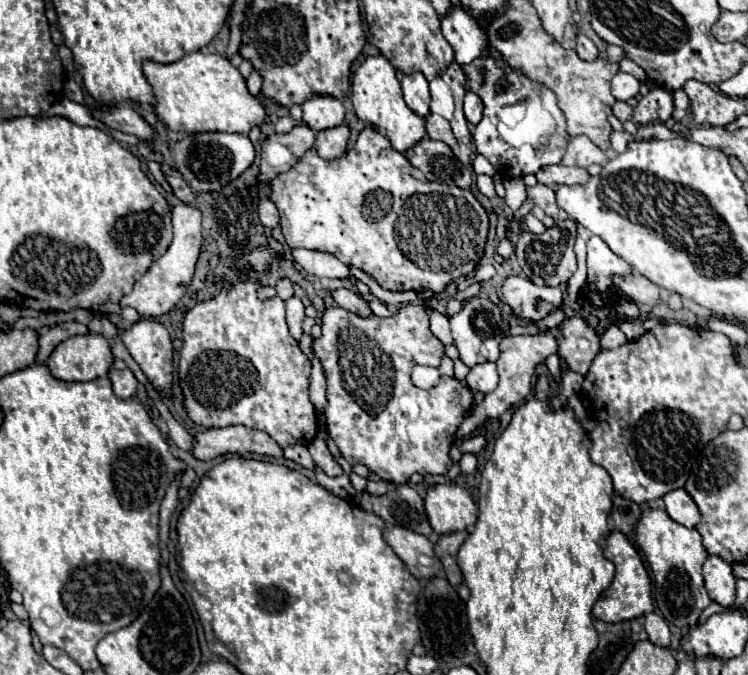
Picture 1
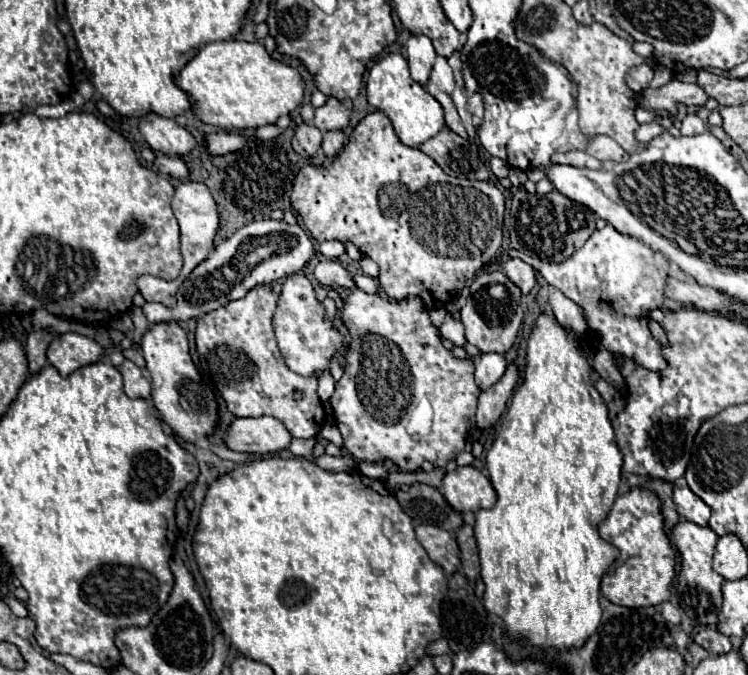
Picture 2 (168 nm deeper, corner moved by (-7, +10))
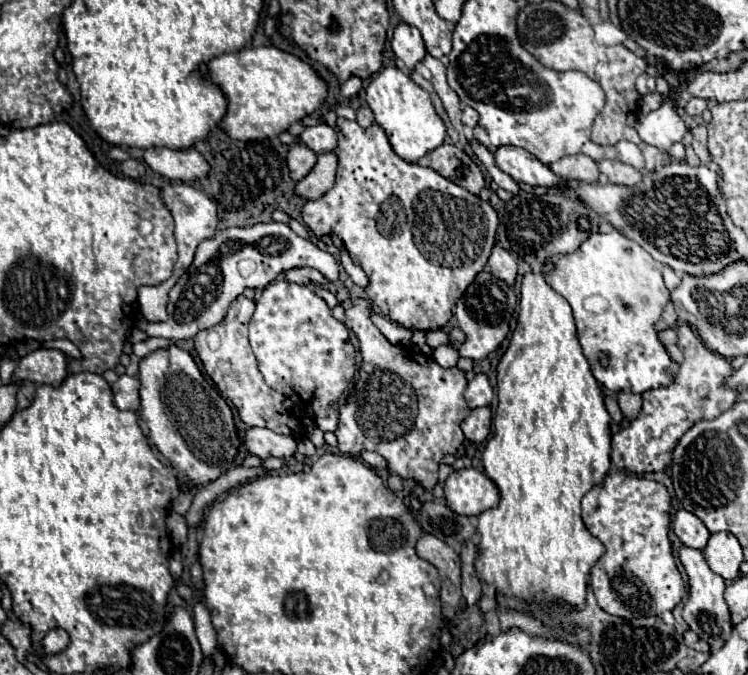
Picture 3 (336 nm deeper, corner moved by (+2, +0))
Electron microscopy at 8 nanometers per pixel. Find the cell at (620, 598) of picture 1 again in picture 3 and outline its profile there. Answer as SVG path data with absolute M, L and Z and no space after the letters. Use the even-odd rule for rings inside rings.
M615 471L583 497L581 507L585 527L607 549L591 569L591 587L599 607L623 619L671 611L685 595L685 587L667 537L671 511L667 489L655 481Z

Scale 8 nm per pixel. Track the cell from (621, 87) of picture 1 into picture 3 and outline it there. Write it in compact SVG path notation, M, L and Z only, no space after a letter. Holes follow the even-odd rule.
M643 73L643 75L639 75L639 77L637 77L637 83L635 83L635 87L637 87L639 95L647 95L647 93L655 91L655 79L653 79L651 75Z

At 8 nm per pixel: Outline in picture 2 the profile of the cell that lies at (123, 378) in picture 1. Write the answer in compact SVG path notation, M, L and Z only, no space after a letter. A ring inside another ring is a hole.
M124 359L124 363L118 367L118 371L124 377L124 391L130 399L138 399L138 397L148 399L150 397L152 383L144 377L144 373L130 359Z

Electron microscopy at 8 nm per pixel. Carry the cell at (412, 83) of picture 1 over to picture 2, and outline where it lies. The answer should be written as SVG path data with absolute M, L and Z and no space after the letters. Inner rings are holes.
M410 35L406 43L406 53L408 53L408 65L410 65L412 79L418 81L420 85L426 85L434 59L436 59L432 41L426 35Z

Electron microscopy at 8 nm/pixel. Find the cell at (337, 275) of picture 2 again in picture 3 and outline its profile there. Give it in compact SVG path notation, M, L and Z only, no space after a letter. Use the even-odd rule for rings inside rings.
M301 267L301 269L287 271L285 277L287 277L287 281L291 281L291 283L303 283L303 285L307 285L309 281L315 283L315 285L325 285L325 283L327 283L327 279L325 279L317 269L309 269L309 267Z

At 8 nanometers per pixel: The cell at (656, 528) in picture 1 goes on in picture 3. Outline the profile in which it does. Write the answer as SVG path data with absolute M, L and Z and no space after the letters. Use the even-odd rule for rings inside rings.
M681 545L679 547L679 561L681 565L685 567L685 573L689 577L689 595L683 603L683 613L681 617L685 619L685 623L689 625L691 631L695 631L703 641L709 643L711 651L719 651L725 641L729 639L731 635L731 623L729 623L729 609L727 609L727 603L723 599L723 589L725 589L725 581L713 573L703 557L703 551L699 549L693 549L693 547L687 547L687 545Z

